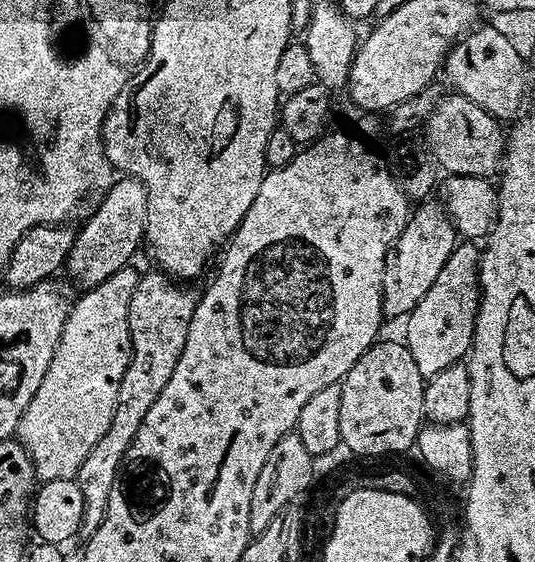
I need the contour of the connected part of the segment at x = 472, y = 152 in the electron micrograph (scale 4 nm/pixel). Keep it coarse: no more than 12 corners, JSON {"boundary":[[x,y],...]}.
{"boundary":[[456,93],[425,120],[442,172],[496,176],[506,132]]}

